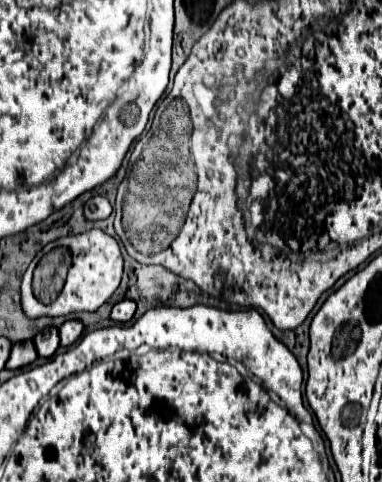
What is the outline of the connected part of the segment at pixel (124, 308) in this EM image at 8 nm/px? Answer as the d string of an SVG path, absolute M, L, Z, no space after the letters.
M121 300L121 302L117 302L113 306L111 320L115 320L115 322L129 322L133 318L133 314L135 314L135 302Z

